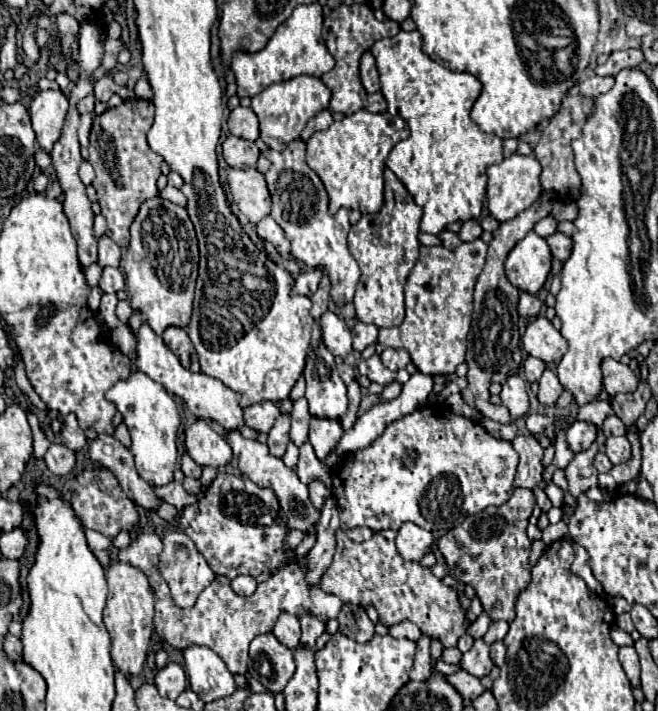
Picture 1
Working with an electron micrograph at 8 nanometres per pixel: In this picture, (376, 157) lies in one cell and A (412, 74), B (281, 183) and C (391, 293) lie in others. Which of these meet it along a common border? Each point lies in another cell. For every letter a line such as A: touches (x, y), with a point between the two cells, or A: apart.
A: touches (399, 141)
B: touches (322, 183)
C: touches (382, 196)

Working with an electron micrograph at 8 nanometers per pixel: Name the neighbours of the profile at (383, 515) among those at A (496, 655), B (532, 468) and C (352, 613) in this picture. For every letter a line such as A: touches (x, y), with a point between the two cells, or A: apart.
A: apart
B: touches (517, 462)
C: apart

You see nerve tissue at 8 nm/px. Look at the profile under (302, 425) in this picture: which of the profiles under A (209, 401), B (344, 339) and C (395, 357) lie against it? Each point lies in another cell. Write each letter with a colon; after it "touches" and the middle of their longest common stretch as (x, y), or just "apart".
A: apart
B: apart
C: apart

